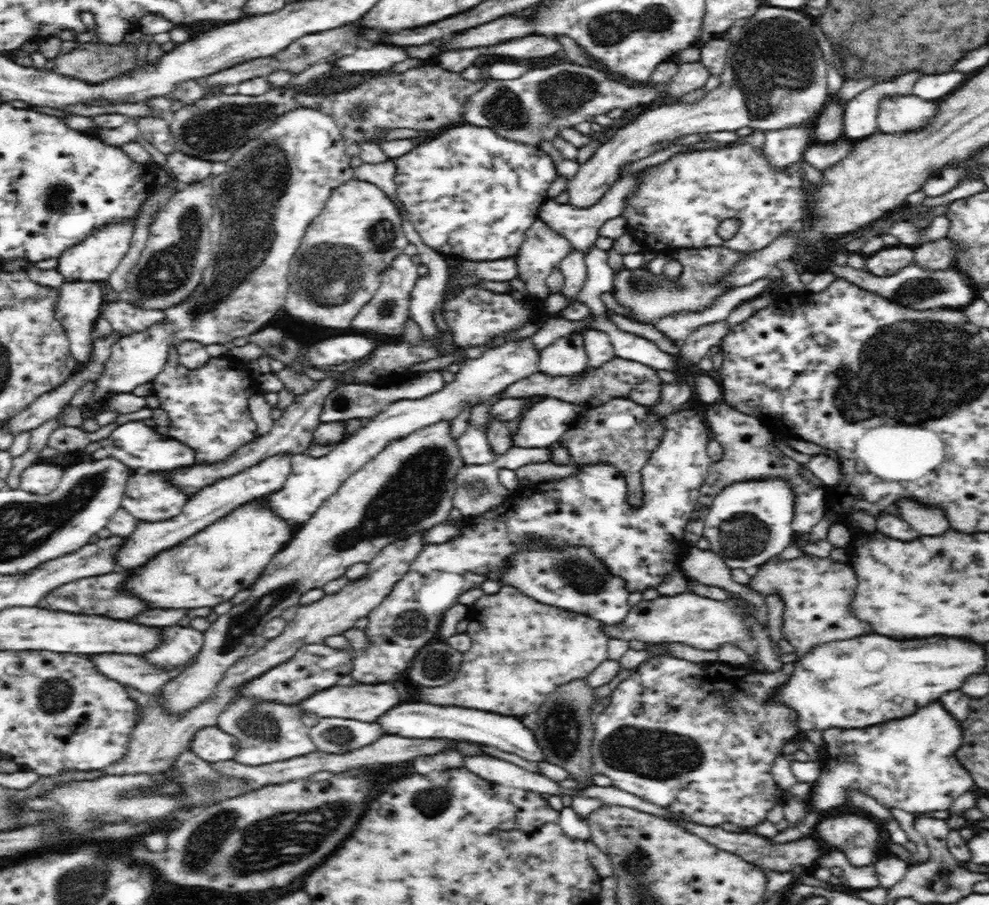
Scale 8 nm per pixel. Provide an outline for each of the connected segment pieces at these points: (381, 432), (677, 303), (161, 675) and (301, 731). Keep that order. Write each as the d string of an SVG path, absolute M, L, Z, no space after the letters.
M532 336L504 340L494 348L484 347L479 357L463 360L455 374L456 379L442 390L418 400L397 400L389 404L384 412L371 417L360 430L334 444L330 454L322 457L311 457L305 453L290 456L291 470L284 486L267 495L265 502L292 527L300 528L324 500L328 500L347 478L382 452L388 442L400 441L400 438L408 437L434 422L453 420L466 404L478 405L480 400L485 403L494 394L534 374L539 370L539 362L539 350L534 346Z
M726 246L700 247L699 249L678 249L673 257L683 266L680 276L668 279L664 275L652 275L646 270L622 269L614 274L613 286L616 300L632 310L638 322L652 322L668 314L676 314L680 310L702 310L714 302L714 298L730 288L716 286L716 280L728 273L732 266L744 259L748 253L736 251Z
M94 654L92 656L92 662L102 674L120 684L128 684L146 695L159 692L167 682L175 679L188 666L192 666L194 660L196 658L176 670L160 670L154 665L148 670L148 666L144 666L144 662L140 662L140 658L136 658L134 654Z
M236 698L218 716L218 726L239 739L237 760L245 766L260 766L317 752L308 736L308 727L301 719L299 705L257 702L256 699Z

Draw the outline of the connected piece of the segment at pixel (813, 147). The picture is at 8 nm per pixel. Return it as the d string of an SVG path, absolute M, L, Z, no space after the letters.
M844 137L826 144L808 144L803 150L803 161L818 171L824 171L843 160L850 153L850 150L853 150L852 146L853 142Z

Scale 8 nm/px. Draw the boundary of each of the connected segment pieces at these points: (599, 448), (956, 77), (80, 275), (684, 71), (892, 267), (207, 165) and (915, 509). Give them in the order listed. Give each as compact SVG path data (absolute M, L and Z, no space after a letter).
M613 398L610 402L585 410L577 424L562 436L561 446L568 449L575 464L610 464L623 473L629 502L638 505L642 498L640 474L653 450L664 438L664 417L651 412L651 407L629 398Z
M951 69L942 74L921 74L914 84L913 94L923 98L924 100L936 100L946 97L956 90L956 86L960 86L968 73L958 72Z
M142 206L136 215L132 218L124 219L124 222L109 223L96 230L92 234L88 234L83 241L78 242L74 246L68 248L62 253L62 256L58 257L59 263L57 269L60 274L64 276L65 282L74 282L74 280L80 280L84 282L98 282L101 283L104 280L110 278L110 274L116 270L116 266L120 264L123 256L126 256L128 249L130 248L130 240L132 234L135 231L136 221L139 220L140 213L142 213Z
M700 61L678 64L677 73L671 78L666 93L679 99L689 92L704 88L709 77L708 69Z
M894 246L880 249L880 252L870 256L872 262L866 262L866 270L874 276L892 276L896 270L904 269L912 260L915 260L914 249L908 246Z
M179 151L166 158L167 168L176 176L179 185L188 186L213 176L214 163L196 160Z
M904 500L899 506L901 518L911 524L921 535L938 536L950 529L946 515L938 507L924 508L912 500Z

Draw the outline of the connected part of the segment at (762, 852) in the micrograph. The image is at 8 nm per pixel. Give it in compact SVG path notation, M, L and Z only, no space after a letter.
M678 821L676 823L688 832L693 832L696 836L706 839L719 849L740 855L746 862L752 863L763 870L786 872L793 870L794 866L812 866L824 854L824 850L816 850L816 842L812 842L812 838L792 841L790 844L778 844L770 838L760 836L757 833L748 833L748 831L729 832L721 827L707 827L692 822L688 823L688 821Z

